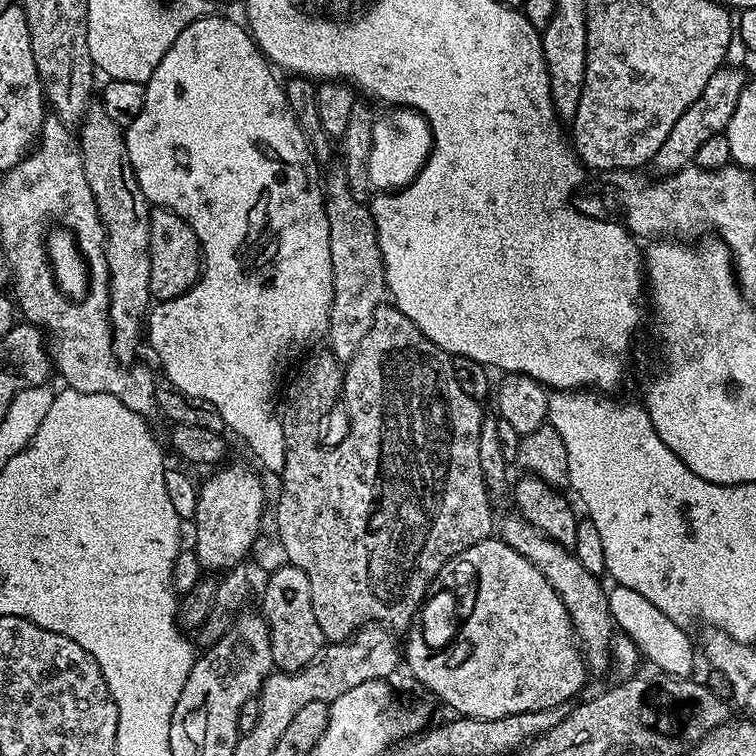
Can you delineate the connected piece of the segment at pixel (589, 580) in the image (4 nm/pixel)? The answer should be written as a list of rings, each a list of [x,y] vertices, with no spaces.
[[[519,514],[508,516],[504,521],[498,524],[499,539],[504,540],[514,550],[518,550],[518,554],[522,554],[522,558],[526,558],[535,568],[542,570],[542,574],[546,578],[546,582],[550,582],[550,586],[554,586],[554,590],[562,598],[562,602],[568,611],[568,617],[572,623],[572,630],[576,633],[576,639],[579,647],[582,649],[584,663],[589,669],[592,668],[593,673],[604,674],[600,672],[609,671],[612,652],[614,649],[614,621],[610,610],[608,609],[608,593],[605,585],[602,583],[601,577],[590,574],[590,570],[586,570],[586,566],[582,566],[582,562],[578,562],[578,558],[569,549],[564,548],[558,542],[554,542],[549,536],[543,536],[534,526],[530,526],[530,522],[525,520]]]

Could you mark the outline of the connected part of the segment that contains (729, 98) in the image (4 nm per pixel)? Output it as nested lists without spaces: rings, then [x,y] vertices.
[[[727,66],[714,72],[702,93],[686,108],[686,113],[674,122],[673,129],[651,160],[652,167],[657,171],[655,173],[668,175],[689,167],[695,161],[699,147],[707,139],[719,136],[727,129],[730,118],[734,116],[734,109],[738,106],[739,95],[748,81],[748,76],[744,72],[741,67]]]

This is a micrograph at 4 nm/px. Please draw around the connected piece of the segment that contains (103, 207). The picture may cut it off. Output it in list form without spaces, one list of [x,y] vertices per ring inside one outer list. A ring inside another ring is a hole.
[[[92,106],[88,109],[78,128],[78,143],[82,154],[82,166],[86,166],[86,182],[90,182],[90,190],[94,194],[94,202],[98,206],[98,214],[102,218],[102,226],[106,230],[106,264],[110,278],[110,306],[108,317],[112,323],[112,349],[122,362],[137,359],[136,351],[146,336],[146,321],[150,311],[152,291],[150,290],[150,214],[152,208],[148,199],[138,186],[138,178],[130,166],[128,147],[124,141],[126,132],[111,118],[106,118],[103,108]]]

